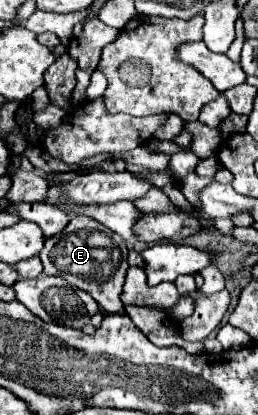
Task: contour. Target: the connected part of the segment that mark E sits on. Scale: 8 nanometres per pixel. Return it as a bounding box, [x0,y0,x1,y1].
[39,225,129,312]

